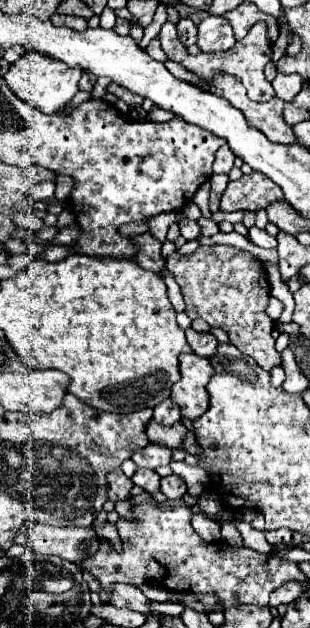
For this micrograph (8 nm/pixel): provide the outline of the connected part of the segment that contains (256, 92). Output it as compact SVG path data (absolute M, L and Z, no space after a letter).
M166 21L162 25L162 29L158 33L158 39L162 43L162 51L168 55L170 61L180 63L182 67L186 67L188 71L196 73L198 77L202 77L202 79L214 79L214 77L220 77L220 75L234 75L234 77L238 77L242 81L242 85L246 87L250 99L254 99L254 101L266 101L266 99L274 97L274 89L272 89L270 81L266 81L266 77L264 77L264 67L272 59L272 45L266 39L266 25L256 23L252 27L252 31L242 41L236 41L236 45L232 49L218 51L218 53L190 55L186 51L186 47L180 43L178 35L176 35L176 25L170 23L170 21Z

